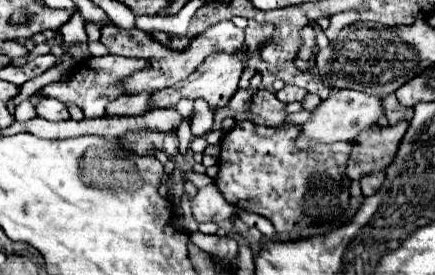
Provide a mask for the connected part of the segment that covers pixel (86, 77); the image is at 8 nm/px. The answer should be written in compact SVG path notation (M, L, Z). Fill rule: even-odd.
M111 54L99 56L99 58L91 56L91 58L75 64L75 70L71 72L69 82L47 84L41 92L43 92L43 96L57 98L61 102L75 102L85 112L85 118L101 118L105 104L123 96L123 88L119 84L121 78L127 78L127 76L139 72L145 64L147 64L145 60L131 60L131 58L123 58L123 56L111 56Z

